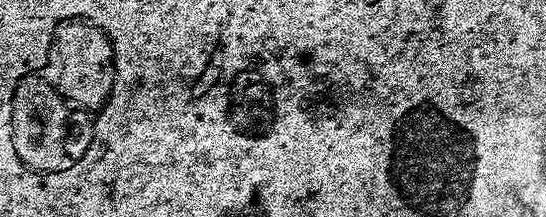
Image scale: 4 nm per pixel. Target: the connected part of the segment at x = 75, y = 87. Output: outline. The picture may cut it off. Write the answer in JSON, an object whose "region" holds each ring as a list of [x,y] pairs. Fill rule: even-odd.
{"region":[[[55,17],[55,33],[47,33],[47,41],[53,41],[47,75],[57,87],[85,105],[97,105],[101,99],[107,101],[107,95],[111,93],[111,70],[117,63],[117,55],[111,53],[111,44],[101,37],[101,31],[89,27],[89,17]]]}

